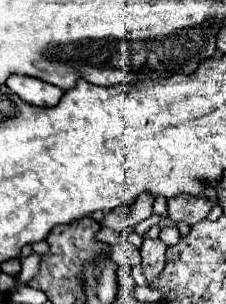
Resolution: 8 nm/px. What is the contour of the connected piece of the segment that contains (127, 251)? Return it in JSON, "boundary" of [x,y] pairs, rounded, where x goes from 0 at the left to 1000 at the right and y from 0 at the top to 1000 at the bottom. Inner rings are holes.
{"boundary":[[[566,793],[522,799],[496,813],[496,859],[513,878],[602,878],[619,872],[619,819]]]}

